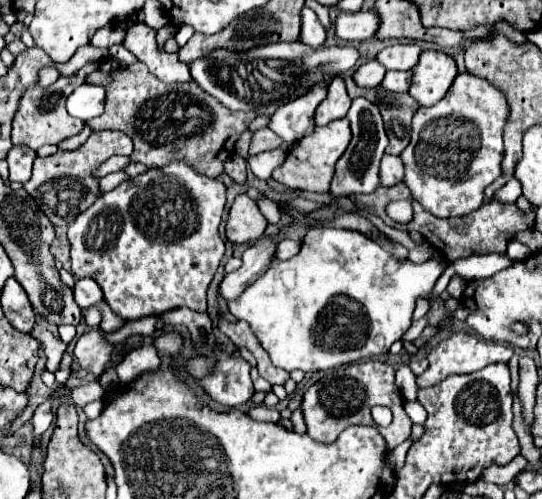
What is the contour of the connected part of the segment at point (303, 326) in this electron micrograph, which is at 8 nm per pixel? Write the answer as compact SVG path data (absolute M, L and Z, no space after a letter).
M335 227L311 229L303 237L301 251L295 257L287 261L273 259L267 273L249 285L239 298L229 302L228 309L233 317L247 319L275 367L285 371L333 369L389 351L389 347L411 327L415 301L419 297L433 297L431 289L443 269L445 265L441 261L427 261L419 265L411 261L397 261L379 243L359 231Z

